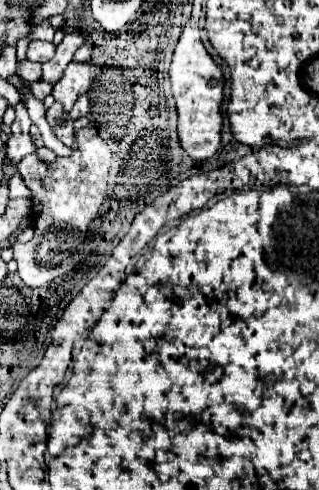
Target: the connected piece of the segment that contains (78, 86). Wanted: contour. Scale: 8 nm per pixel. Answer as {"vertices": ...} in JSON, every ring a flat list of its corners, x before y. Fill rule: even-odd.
{"vertices":[[70,62,64,76,54,84,52,96,56,102,60,102,66,112,74,106,76,98,84,92,88,92,92,86,90,78,90,64,88,62]]}

